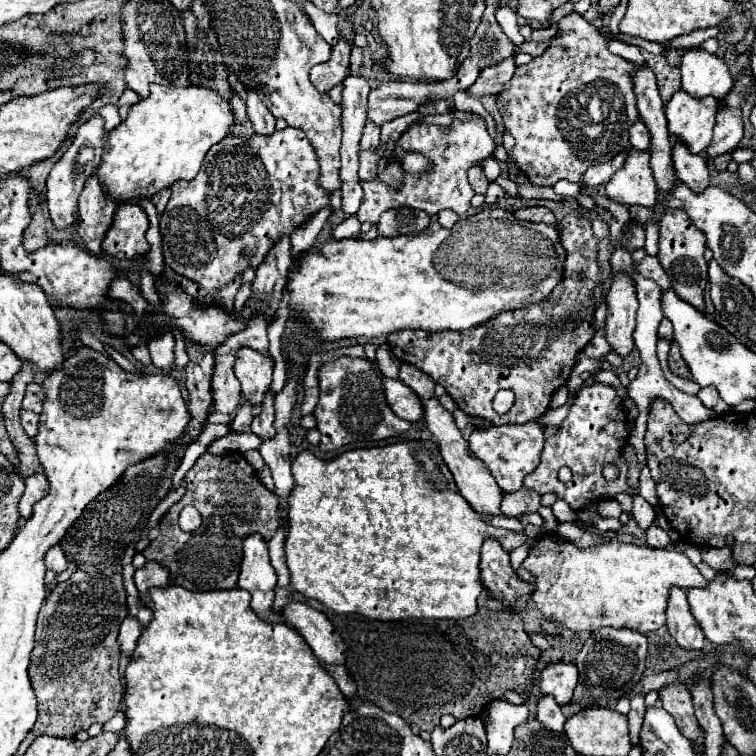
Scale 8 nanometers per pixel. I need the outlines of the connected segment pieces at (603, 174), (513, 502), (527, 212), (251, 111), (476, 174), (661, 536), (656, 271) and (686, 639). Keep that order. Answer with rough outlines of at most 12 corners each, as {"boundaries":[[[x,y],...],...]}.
{"boundaries":[[[620,152],[606,164],[590,166],[582,176],[582,188],[608,182],[622,168]],[[526,488],[502,498],[506,516],[538,512],[542,496]],[[544,206],[520,208],[514,212],[520,220],[556,224],[554,214]],[[246,88],[248,118],[260,134],[272,134],[276,118],[262,92]],[[470,166],[468,182],[476,194],[486,194],[490,182],[482,166]],[[652,524],[648,534],[648,546],[666,548],[670,544],[668,532]],[[646,256],[638,264],[644,278],[658,282],[662,290],[670,288],[658,256]],[[670,588],[666,626],[686,650],[706,642],[688,608],[686,592]]]}

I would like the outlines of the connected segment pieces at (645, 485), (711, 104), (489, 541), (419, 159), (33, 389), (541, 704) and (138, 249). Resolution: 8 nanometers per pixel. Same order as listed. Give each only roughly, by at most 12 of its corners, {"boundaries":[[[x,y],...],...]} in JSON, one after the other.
{"boundaries":[[[646,466],[640,470],[640,494],[658,504],[656,482]],[[678,90],[666,104],[672,138],[690,152],[712,140],[718,100]],[[496,538],[482,544],[482,582],[512,610],[534,586],[516,576]],[[406,152],[402,168],[420,176],[430,162],[420,152]],[[30,382],[22,408],[40,414],[42,386]],[[540,696],[536,718],[562,732],[566,716],[552,696]],[[136,202],[118,204],[102,250],[136,258],[150,250],[148,216]]]}

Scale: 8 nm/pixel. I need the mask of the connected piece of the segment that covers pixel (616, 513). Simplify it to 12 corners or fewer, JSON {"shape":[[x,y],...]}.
{"shape":[[618,500],[598,502],[602,516],[620,518],[622,508]]}

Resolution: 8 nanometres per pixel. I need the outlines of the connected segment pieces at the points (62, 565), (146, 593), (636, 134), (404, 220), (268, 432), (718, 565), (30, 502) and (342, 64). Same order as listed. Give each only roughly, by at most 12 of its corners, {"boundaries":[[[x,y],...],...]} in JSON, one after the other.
{"boundaries":[[[58,544],[46,552],[46,568],[56,574],[66,570],[68,562]],[[156,562],[136,570],[134,582],[150,606],[150,588],[168,586],[168,570]],[[640,118],[630,128],[630,144],[648,150],[650,132]],[[386,210],[380,236],[418,234],[430,224],[426,212]],[[268,390],[252,432],[262,440],[274,436],[274,394]],[[702,548],[702,562],[728,572],[736,568],[730,548]],[[44,472],[26,478],[26,490],[18,504],[22,520],[32,506],[46,496],[50,484]],[[340,38],[330,60],[310,70],[310,80],[328,94],[350,73],[352,44]]]}

